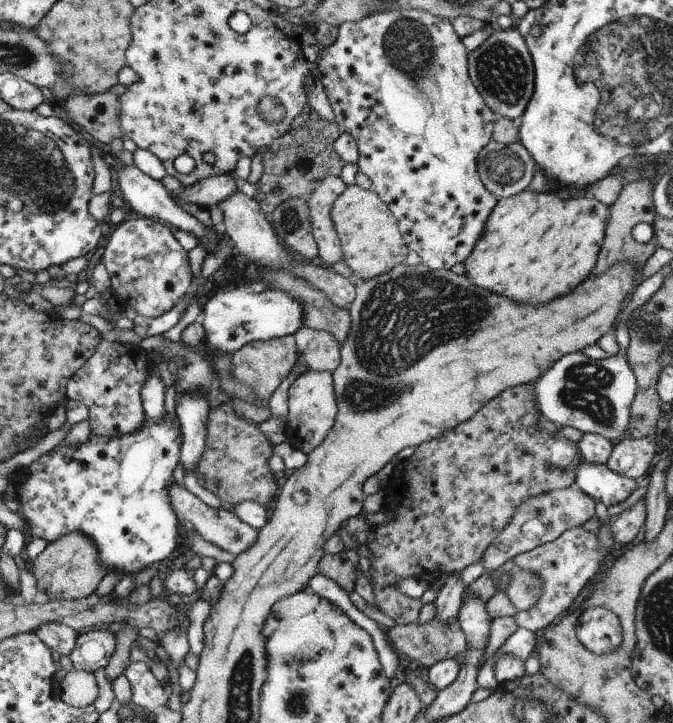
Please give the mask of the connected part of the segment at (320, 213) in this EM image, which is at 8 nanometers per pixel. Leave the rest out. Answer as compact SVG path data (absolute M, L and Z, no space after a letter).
M325 175L316 182L307 199L312 232L318 246L318 259L326 266L342 260L342 245L338 233L334 230L331 210L336 198L346 190L346 187L340 176Z

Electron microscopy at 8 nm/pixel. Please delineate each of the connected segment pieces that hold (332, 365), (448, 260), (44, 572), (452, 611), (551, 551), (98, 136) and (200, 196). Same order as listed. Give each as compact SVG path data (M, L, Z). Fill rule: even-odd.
M303 326L292 336L310 370L332 373L340 366L341 344L332 333Z
M408 9L408 10L380 10L374 14L366 14L360 18L360 22L344 22L338 27L338 36L329 46L323 47L318 54L318 66L315 77L322 83L323 89L327 93L332 112L334 112L334 123L337 124L340 132L348 133L356 139L359 159L358 168L370 180L376 194L382 202L388 206L393 217L397 220L398 228L402 234L405 245L421 258L421 263L432 270L446 270L454 264L460 264L470 256L472 248L484 234L484 226L490 212L497 204L496 198L486 190L484 184L478 176L476 168L477 156L492 139L493 126L497 116L486 106L478 90L474 88L470 75L468 74L468 53L461 37L456 34L451 20L440 18L427 10Z
M82 532L64 534L56 542L50 542L32 560L31 573L36 579L37 590L44 592L48 600L80 600L96 592L100 580L108 572L99 565L99 551L91 538Z
M456 573L446 575L446 586L440 590L435 600L437 612L435 617L442 624L448 624L450 620L457 620L465 588L462 578L458 578Z
M578 527L566 530L564 534L560 535L560 538L551 543L542 544L534 550L515 556L513 558L515 568L532 570L544 580L544 592L542 592L538 604L528 608L526 612L517 612L514 615L516 624L535 633L542 632L547 626L554 624L556 618L562 617L562 614L574 604L574 600L582 592L582 588L598 574L608 553L608 551L602 550L596 531L586 532L584 528Z
M112 92L90 96L71 95L65 105L72 124L76 124L92 140L110 144L116 138L124 139L118 96Z
M230 174L204 178L203 181L187 188L180 188L174 196L180 204L194 204L210 209L210 206L220 204L226 198L238 191L236 180Z

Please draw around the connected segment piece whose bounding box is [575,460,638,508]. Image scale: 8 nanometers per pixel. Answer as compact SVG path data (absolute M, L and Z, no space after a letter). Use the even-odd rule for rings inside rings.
M584 460L576 468L575 483L607 508L624 502L631 495L636 496L638 488L635 479L620 476L602 464L588 464Z

